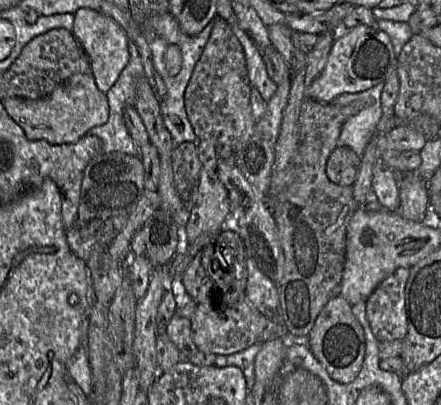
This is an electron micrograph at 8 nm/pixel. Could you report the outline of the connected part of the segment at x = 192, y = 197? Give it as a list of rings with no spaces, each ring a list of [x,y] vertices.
[[[216,16],[203,52],[196,63],[184,93],[187,118],[199,139],[195,142],[175,144],[171,153],[173,182],[180,199],[189,203],[190,216],[184,226],[185,237],[192,251],[199,251],[214,243],[216,235],[224,228],[231,215],[228,191],[219,179],[218,161],[239,151],[250,140],[258,119],[253,115],[251,105],[252,86],[243,47],[226,19]]]

